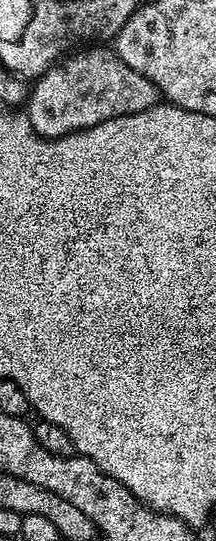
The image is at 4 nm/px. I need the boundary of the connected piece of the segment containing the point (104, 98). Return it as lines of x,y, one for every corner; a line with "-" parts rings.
86,48
83,54
63,57
35,79
26,115
42,138
62,138
116,115
135,114
157,105
157,90
146,77
123,65
111,53
101,54
94,49
98,48

